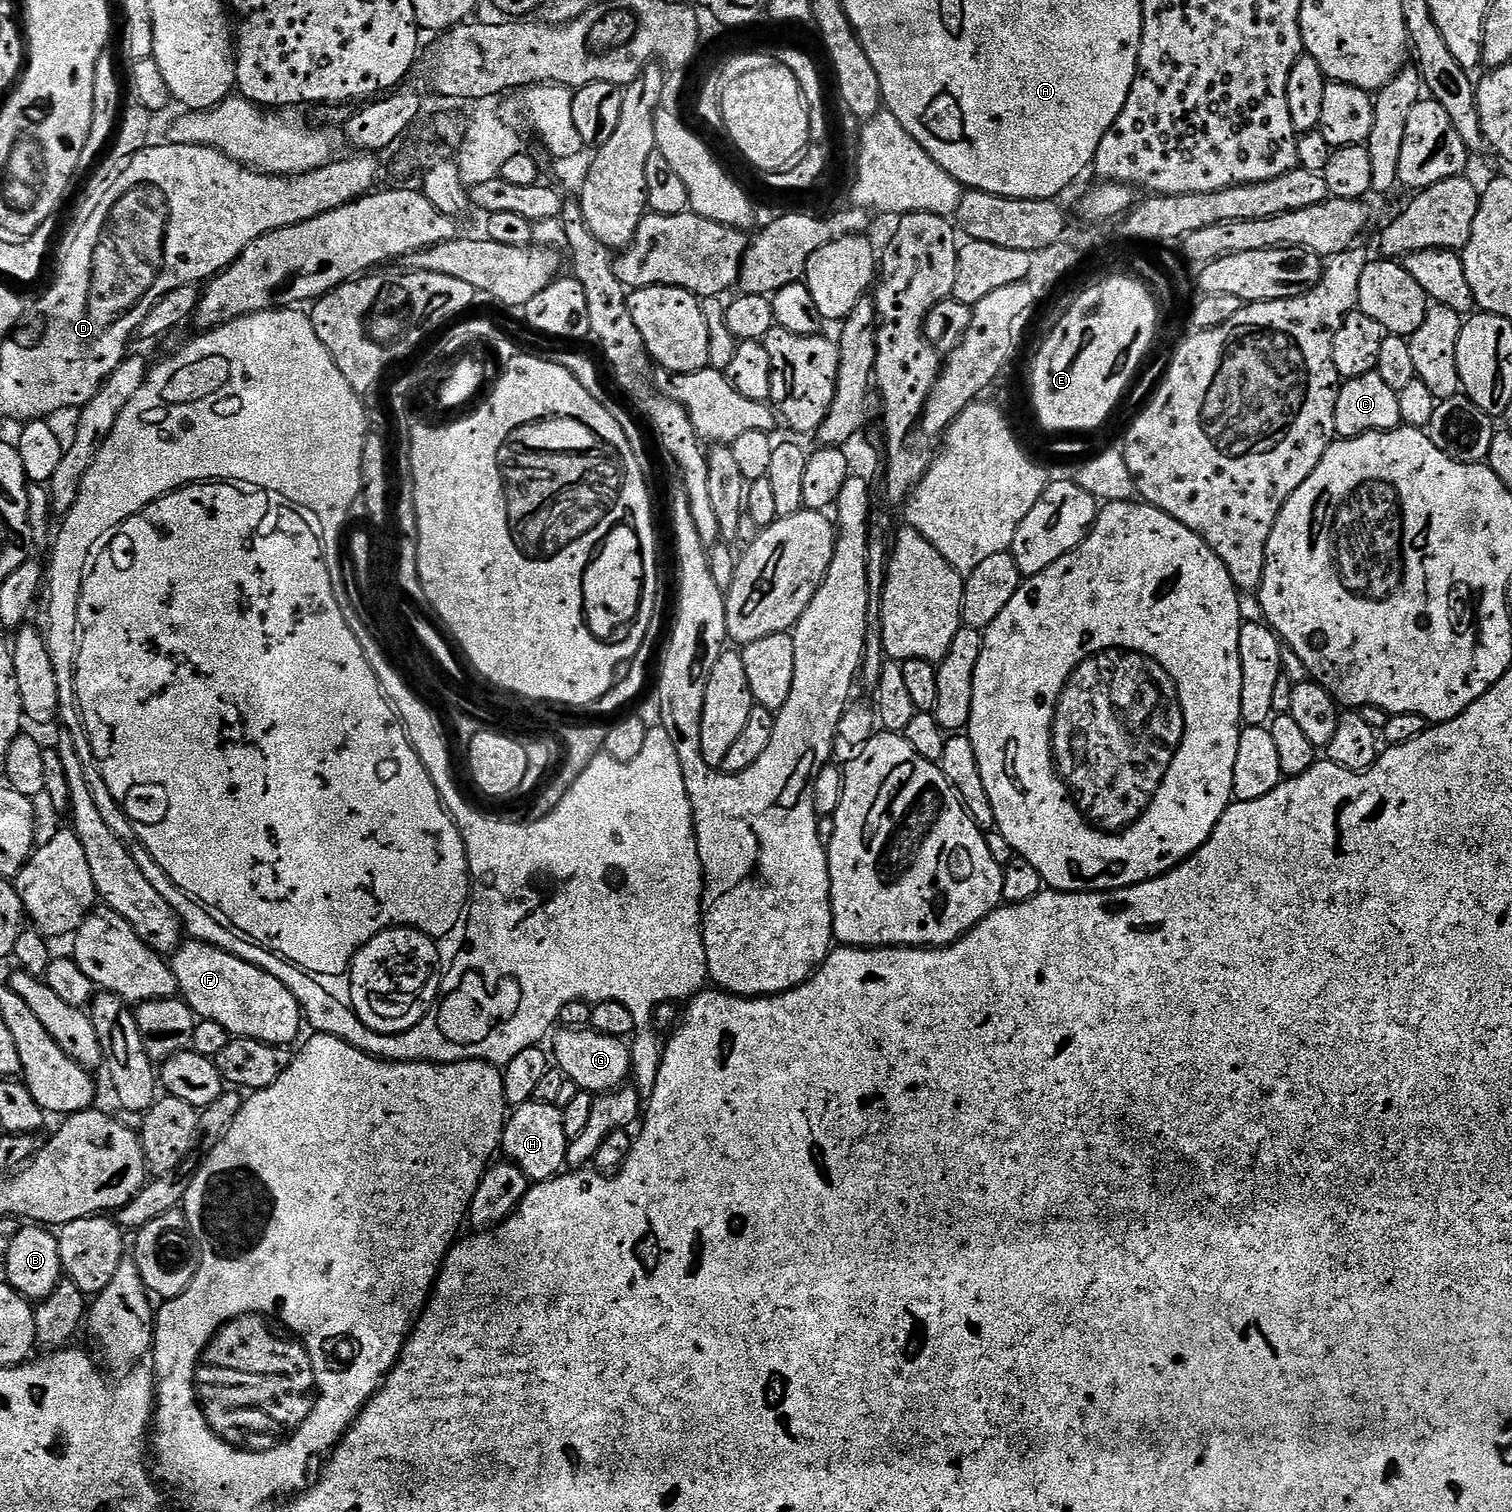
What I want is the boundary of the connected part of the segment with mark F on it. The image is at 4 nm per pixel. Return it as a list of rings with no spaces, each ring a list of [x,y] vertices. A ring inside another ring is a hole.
[[[191,938],[185,939],[171,953],[170,967],[179,995],[197,1017],[218,1022],[229,1037],[288,1046],[299,1034],[302,1025],[299,1002],[292,991],[265,968],[246,962],[213,944]]]

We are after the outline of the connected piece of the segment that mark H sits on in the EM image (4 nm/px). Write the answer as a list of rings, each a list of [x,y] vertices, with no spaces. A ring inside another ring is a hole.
[[[528,1101],[517,1105],[509,1115],[504,1125],[503,1142],[501,1149],[511,1163],[516,1164],[528,1176],[529,1181],[533,1183],[544,1183],[547,1180],[553,1180],[558,1176],[566,1166],[565,1154],[568,1152],[568,1142],[566,1138],[565,1122],[563,1109],[555,1104],[538,1103]]]

